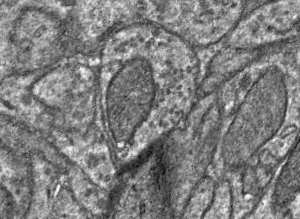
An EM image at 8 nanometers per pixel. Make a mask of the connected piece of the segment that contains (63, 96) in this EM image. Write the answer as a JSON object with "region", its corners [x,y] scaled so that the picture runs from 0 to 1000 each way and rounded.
{"region":[[[197,311],[120,374],[103,425],[153,484],[200,498],[223,466],[237,388],[237,324],[227,311]]]}

